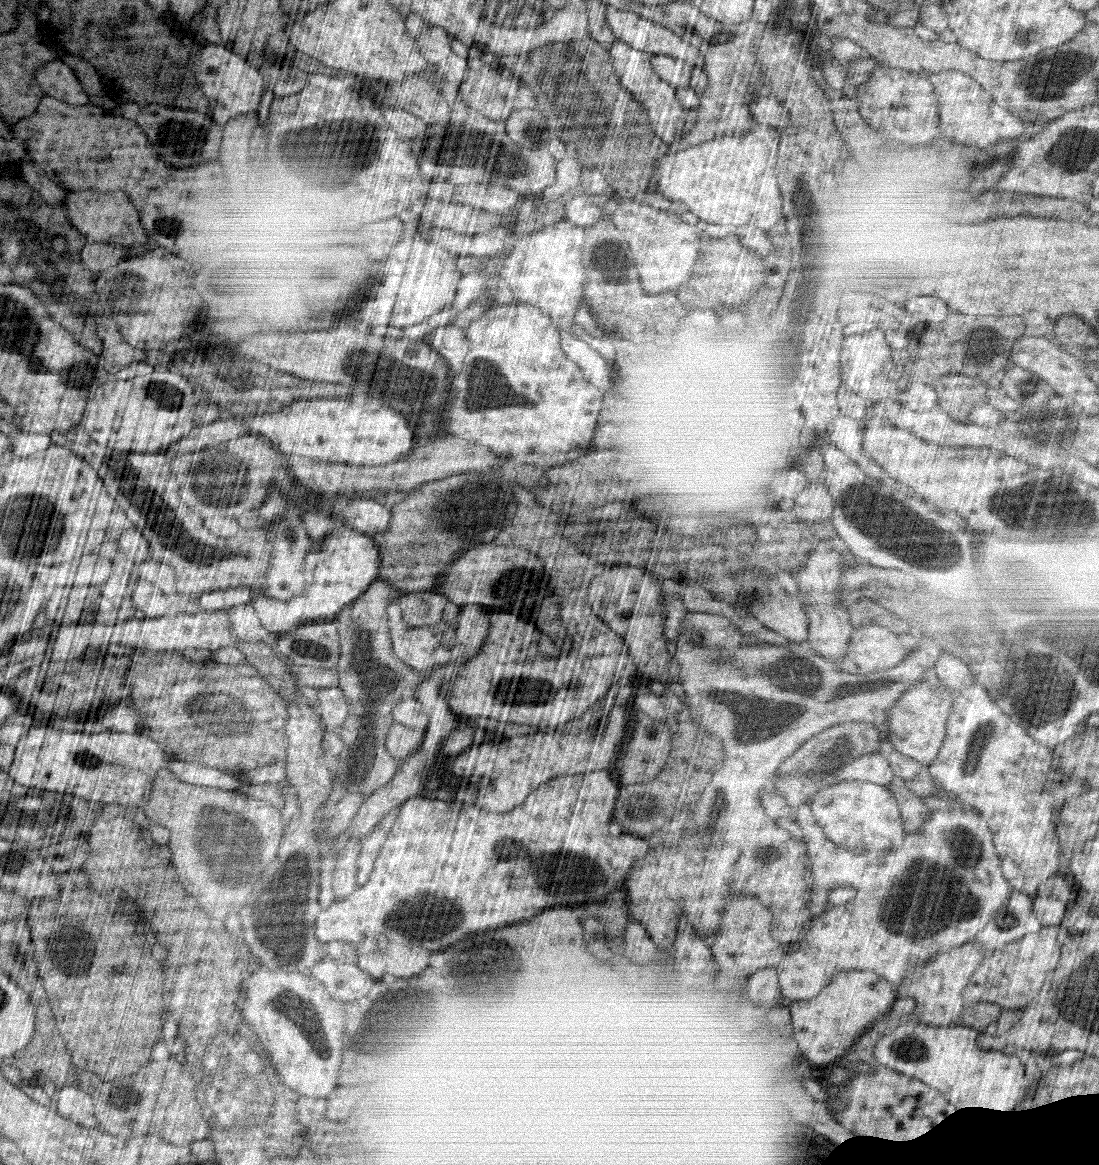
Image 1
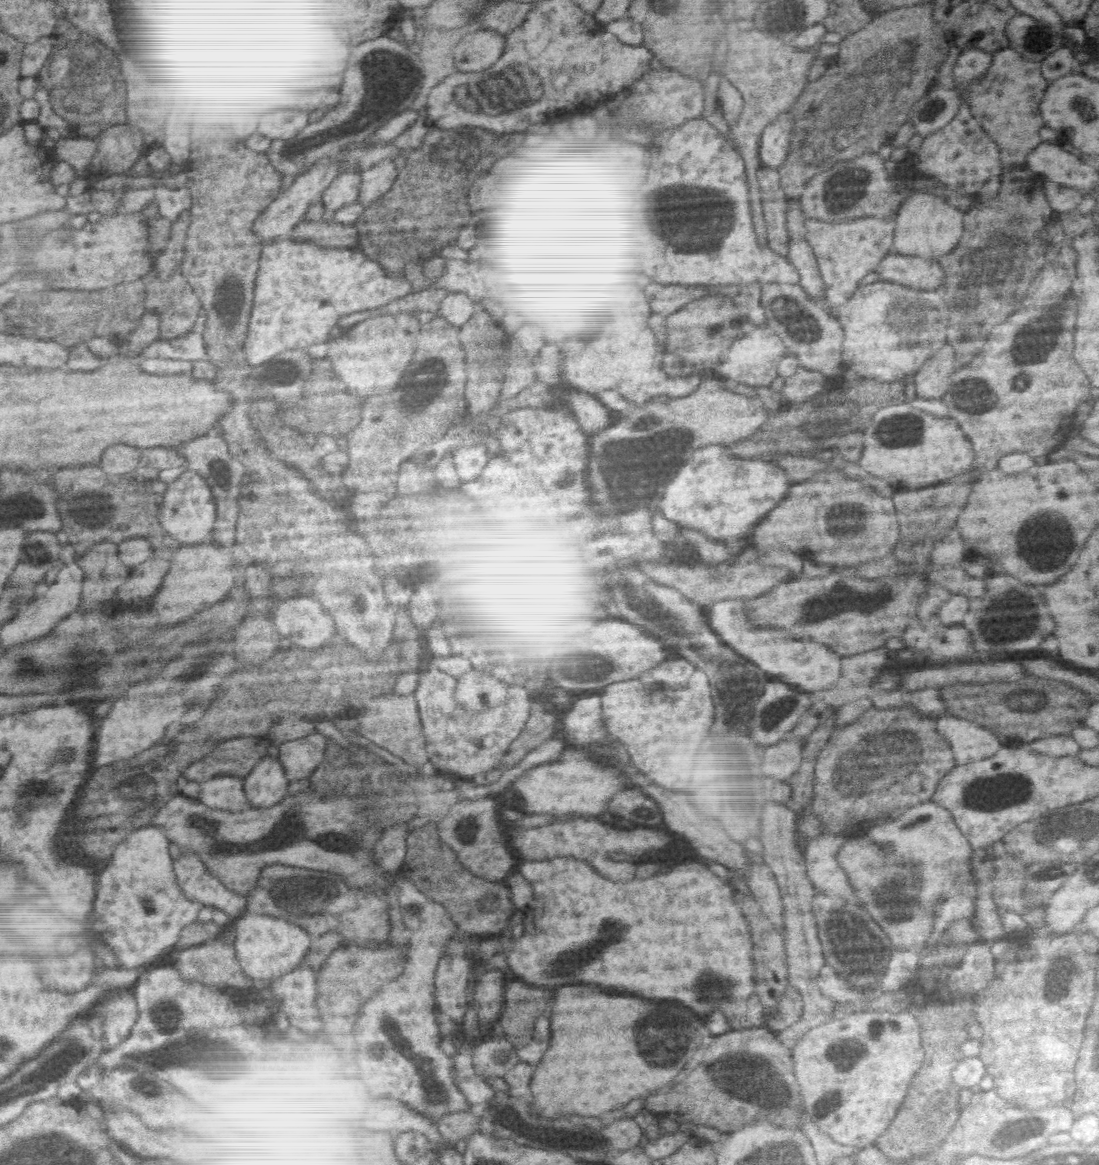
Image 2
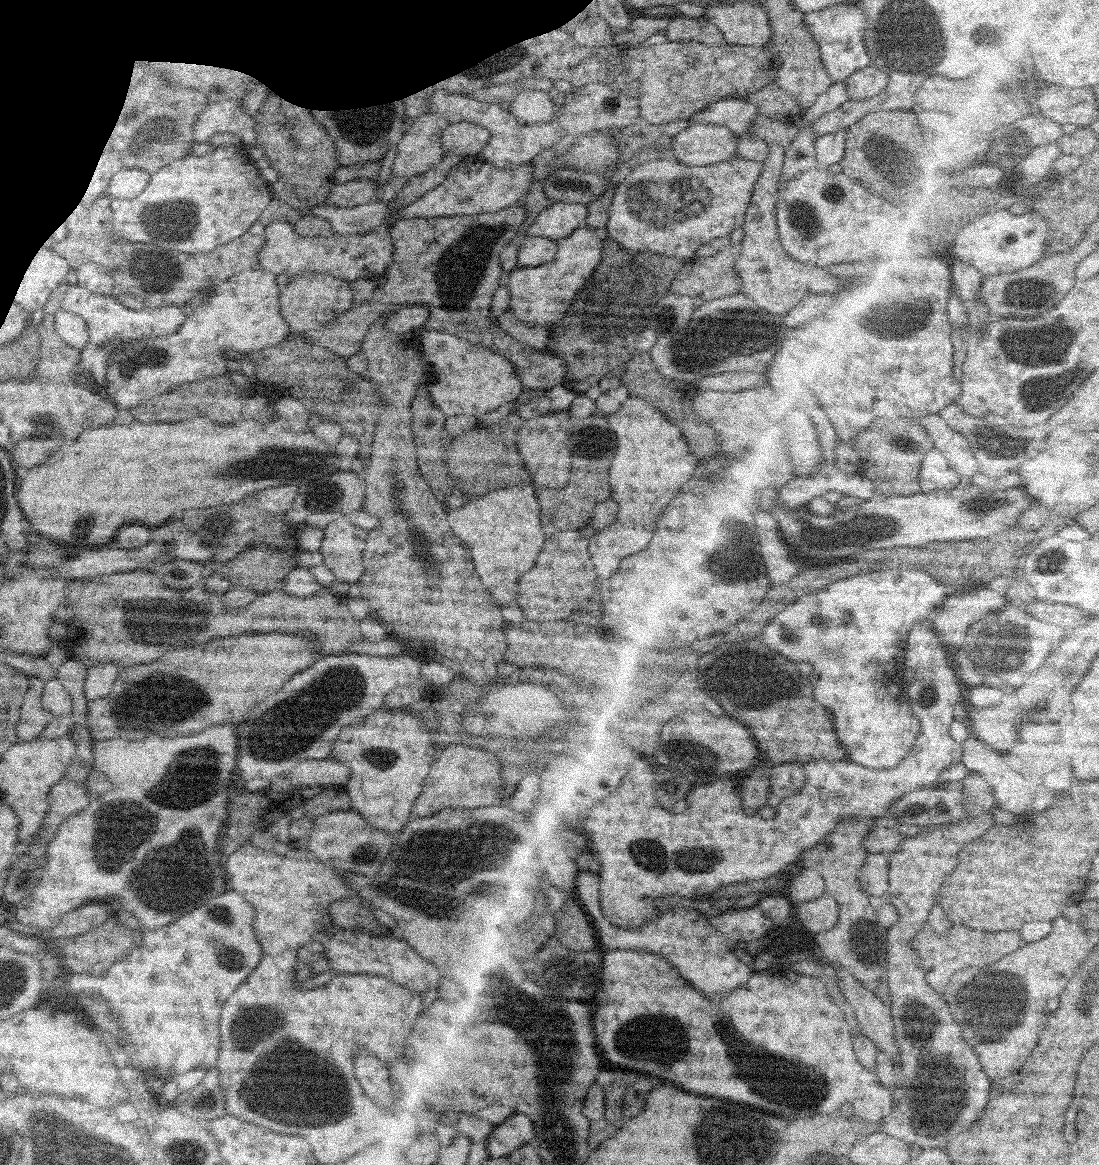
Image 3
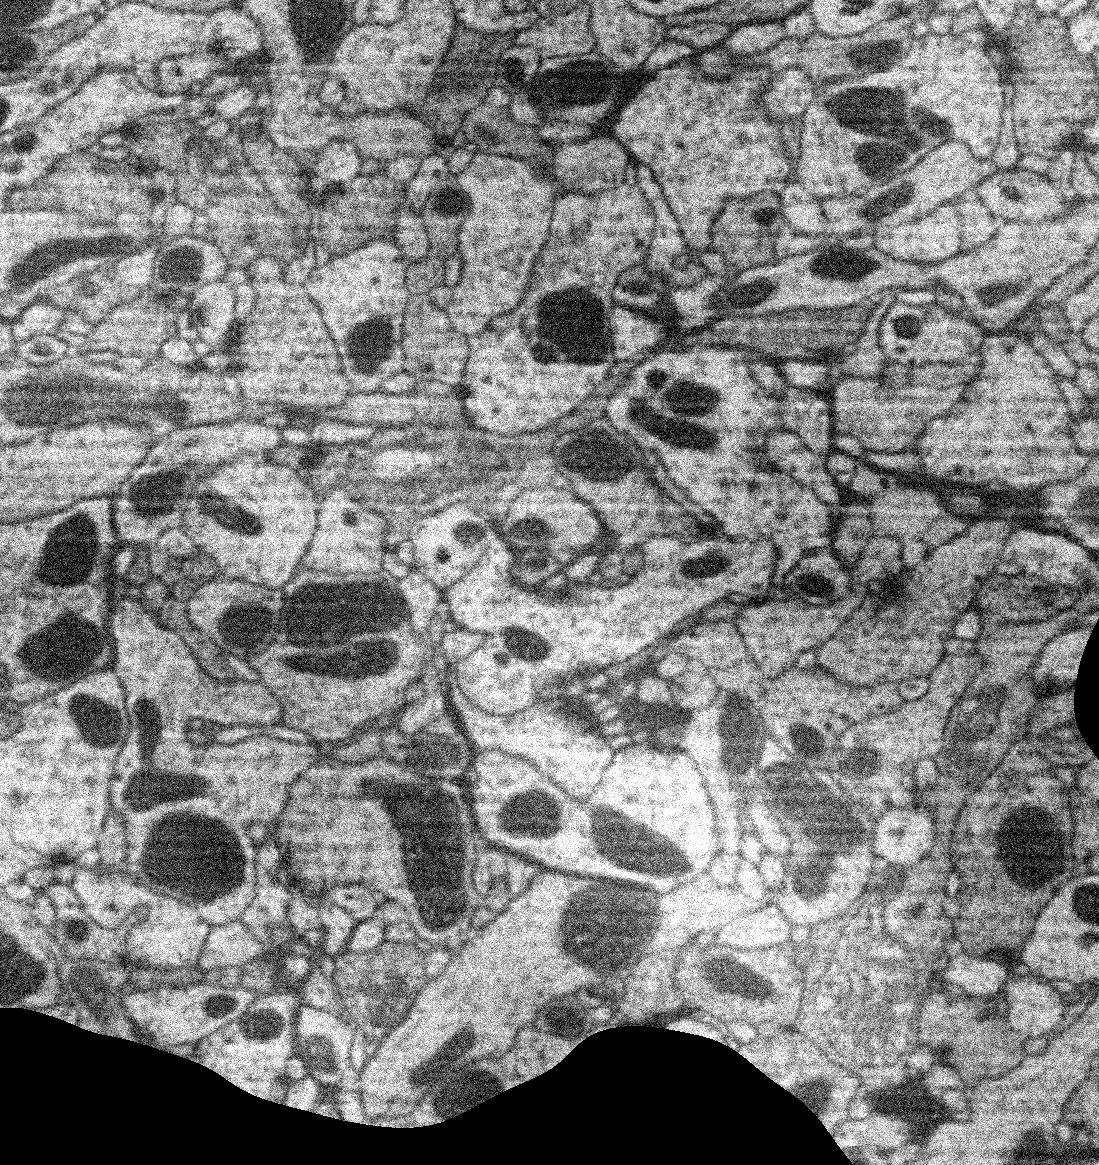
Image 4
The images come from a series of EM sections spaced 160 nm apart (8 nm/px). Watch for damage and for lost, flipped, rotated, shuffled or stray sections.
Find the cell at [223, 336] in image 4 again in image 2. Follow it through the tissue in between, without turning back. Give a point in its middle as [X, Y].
[188, 515]

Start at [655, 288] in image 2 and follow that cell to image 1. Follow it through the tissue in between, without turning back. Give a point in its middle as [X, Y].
[375, 239]

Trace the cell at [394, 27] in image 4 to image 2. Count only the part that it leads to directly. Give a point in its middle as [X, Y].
[376, 183]

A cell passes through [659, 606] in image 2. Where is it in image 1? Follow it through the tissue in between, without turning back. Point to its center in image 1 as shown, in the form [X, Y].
[373, 679]

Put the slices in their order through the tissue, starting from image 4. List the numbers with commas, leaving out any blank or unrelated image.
4, 3, 1, 2

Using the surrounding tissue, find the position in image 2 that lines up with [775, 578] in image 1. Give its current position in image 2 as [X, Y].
[317, 704]

